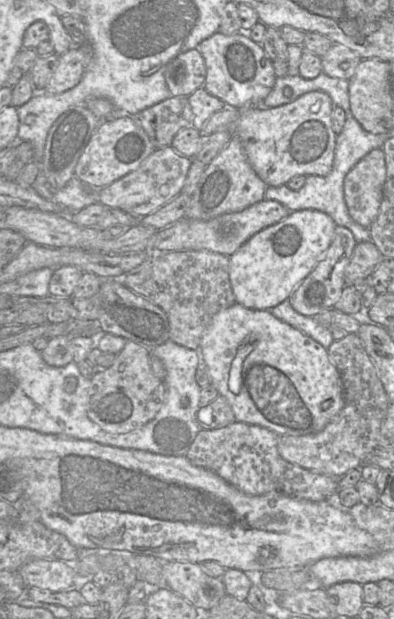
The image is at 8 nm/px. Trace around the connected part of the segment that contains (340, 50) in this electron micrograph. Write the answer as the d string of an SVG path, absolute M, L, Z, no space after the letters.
M333 44L321 60L324 74L332 78L349 80L362 59L346 46Z

